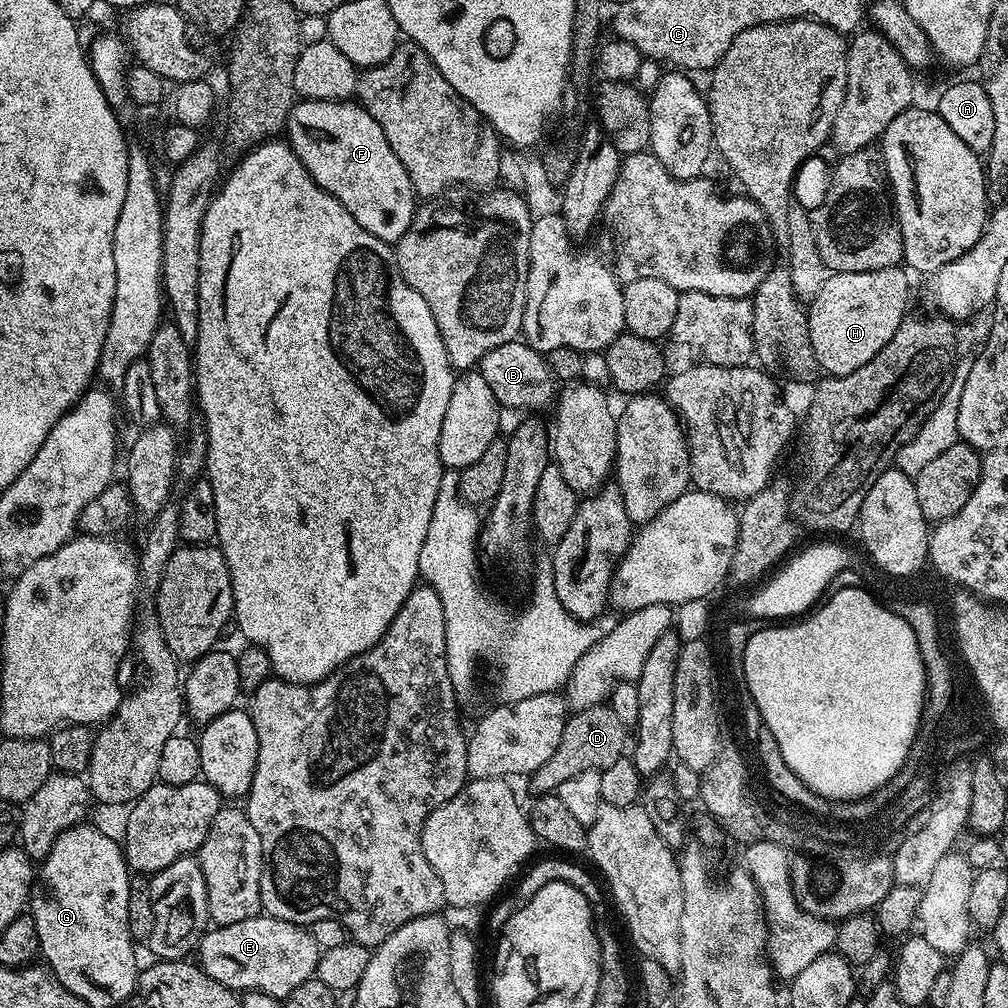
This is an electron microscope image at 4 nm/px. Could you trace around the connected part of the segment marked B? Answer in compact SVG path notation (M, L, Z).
M517 338L490 350L490 354L480 359L478 371L486 378L490 390L494 390L494 398L501 409L521 408L524 414L536 414L539 408L551 409L558 396L556 380L544 360L547 359L542 353Z

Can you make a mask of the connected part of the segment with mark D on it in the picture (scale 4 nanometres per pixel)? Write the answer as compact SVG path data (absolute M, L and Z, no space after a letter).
M607 703L573 711L564 724L562 742L558 742L558 750L554 750L554 754L550 754L550 758L546 758L546 762L542 762L542 766L530 777L533 793L555 793L556 788L562 786L562 782L567 782L578 774L602 773L606 766L614 766L614 762L625 759L624 735L624 724Z

